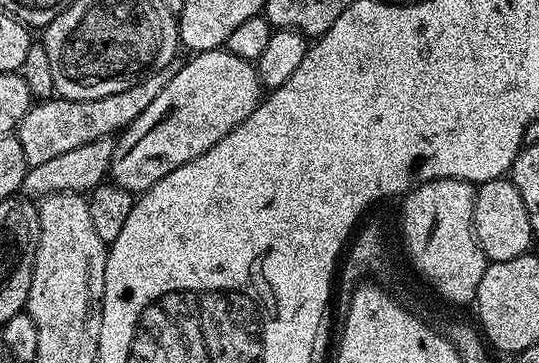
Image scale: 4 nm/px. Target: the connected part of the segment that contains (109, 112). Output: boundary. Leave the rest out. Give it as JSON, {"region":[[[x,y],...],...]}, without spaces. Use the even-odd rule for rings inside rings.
{"region":[[[178,61],[165,64],[157,72],[145,76],[133,88],[125,88],[125,92],[113,92],[113,96],[101,96],[93,100],[73,100],[54,96],[47,101],[36,101],[29,112],[19,121],[17,137],[25,154],[28,167],[46,164],[49,160],[61,156],[64,152],[73,152],[73,148],[81,148],[81,144],[89,144],[93,140],[110,138],[126,130],[153,100],[161,93],[165,84],[177,76],[180,63]]]}

